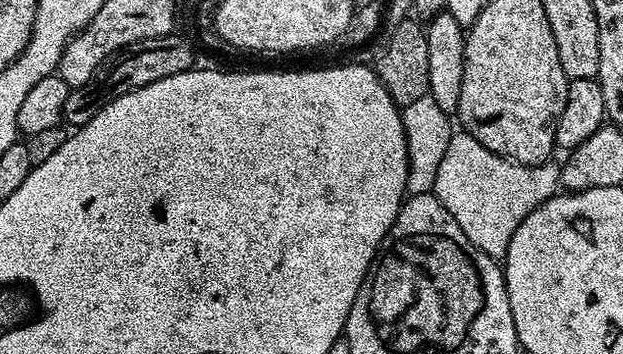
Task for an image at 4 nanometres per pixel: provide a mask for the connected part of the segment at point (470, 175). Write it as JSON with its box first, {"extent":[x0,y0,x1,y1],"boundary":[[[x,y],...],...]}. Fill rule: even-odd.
{"extent":[432,130,561,247],"boundary":[[[458,130],[447,145],[439,173],[435,173],[432,194],[437,196],[447,213],[455,217],[459,229],[463,229],[471,245],[481,247],[481,239],[499,238],[501,227],[506,227],[510,232],[519,229],[522,221],[540,203],[546,203],[558,194],[560,187],[561,168],[556,162],[524,167],[521,163],[513,163],[502,155],[491,153],[491,149],[479,145],[475,137]]]}

